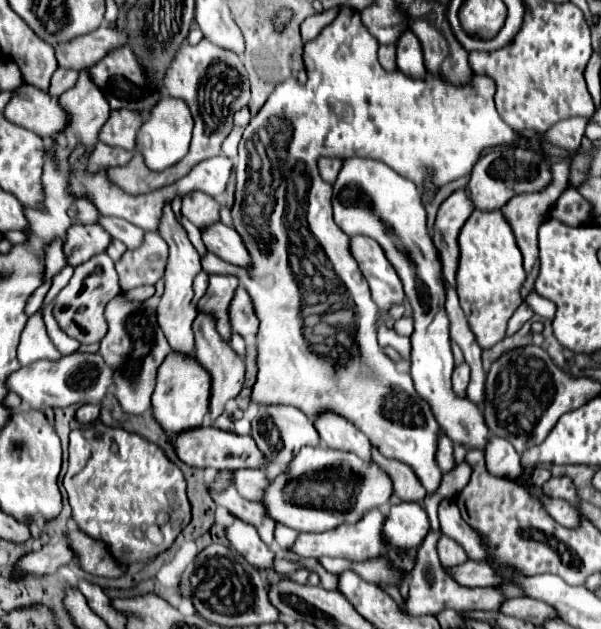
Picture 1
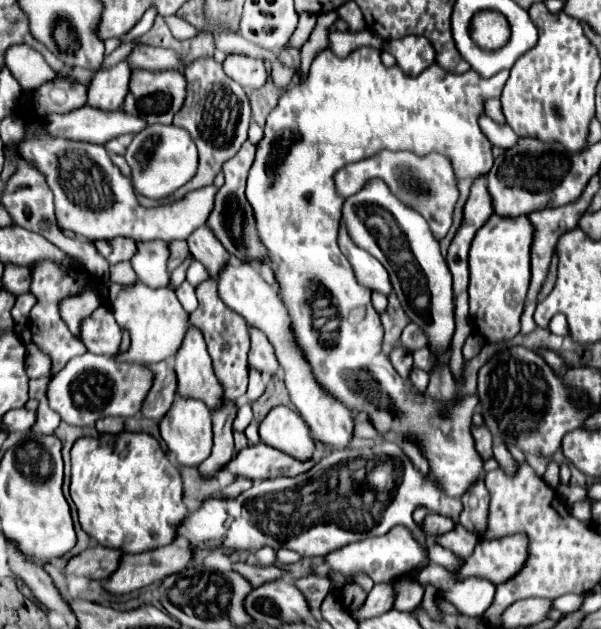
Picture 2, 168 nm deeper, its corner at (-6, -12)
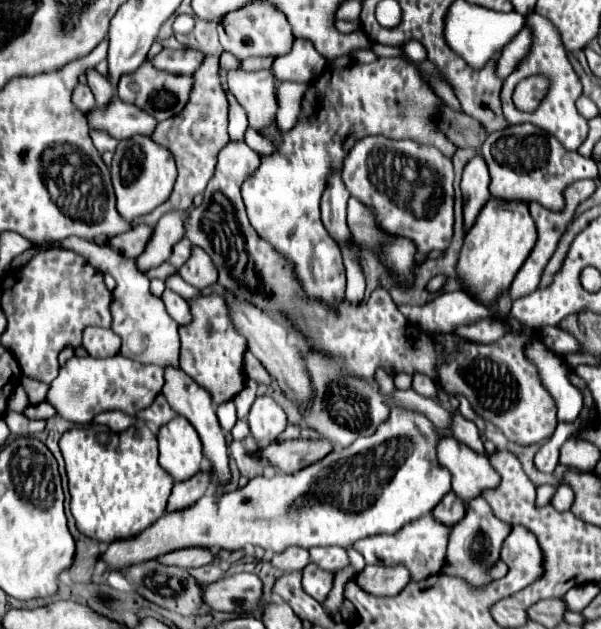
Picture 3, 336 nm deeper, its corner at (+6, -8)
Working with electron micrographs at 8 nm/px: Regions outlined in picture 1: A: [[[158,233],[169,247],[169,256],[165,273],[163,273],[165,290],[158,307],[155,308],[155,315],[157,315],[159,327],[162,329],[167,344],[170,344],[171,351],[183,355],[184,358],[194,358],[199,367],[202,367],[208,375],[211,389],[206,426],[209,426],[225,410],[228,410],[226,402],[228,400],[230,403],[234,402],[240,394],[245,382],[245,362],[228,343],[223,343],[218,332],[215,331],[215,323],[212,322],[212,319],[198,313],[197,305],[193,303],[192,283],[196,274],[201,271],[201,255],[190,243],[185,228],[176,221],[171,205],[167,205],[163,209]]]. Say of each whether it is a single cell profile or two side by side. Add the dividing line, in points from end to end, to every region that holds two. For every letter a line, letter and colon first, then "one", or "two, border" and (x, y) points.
A: two, border (198, 313), (192, 322), (194, 357)

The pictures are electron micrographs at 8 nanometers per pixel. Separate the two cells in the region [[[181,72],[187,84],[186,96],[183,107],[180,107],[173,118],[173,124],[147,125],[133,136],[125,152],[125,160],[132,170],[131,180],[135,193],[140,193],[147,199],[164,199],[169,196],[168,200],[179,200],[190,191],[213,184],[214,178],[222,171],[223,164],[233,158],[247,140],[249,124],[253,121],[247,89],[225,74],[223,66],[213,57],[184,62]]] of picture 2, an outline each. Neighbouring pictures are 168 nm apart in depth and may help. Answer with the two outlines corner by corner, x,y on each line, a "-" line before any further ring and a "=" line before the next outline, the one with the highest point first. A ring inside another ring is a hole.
213,57
184,62
181,72
187,84
186,96
173,123
176,127
184,128
194,140
199,161
195,176
172,193
168,200
179,200
190,191
213,184
214,178
222,171
223,164
233,158
247,140
249,124
253,121
247,89
225,74
223,66
=
174,123
147,125
133,136
125,158
132,170
131,180
135,193
140,193
147,199
170,197
195,176
199,161
194,140
184,128
176,127

